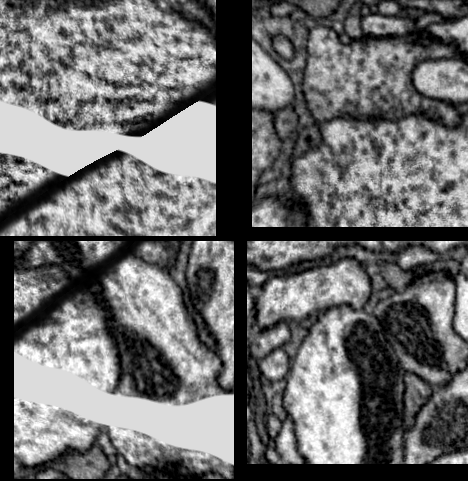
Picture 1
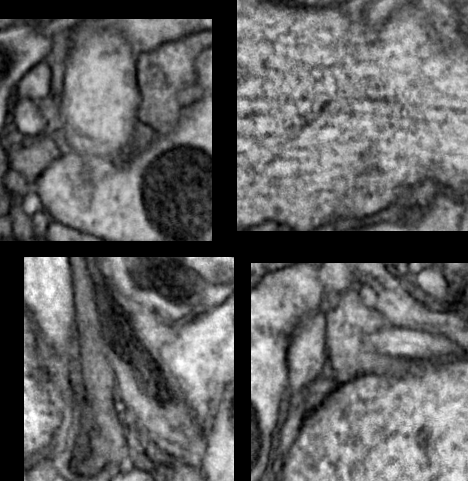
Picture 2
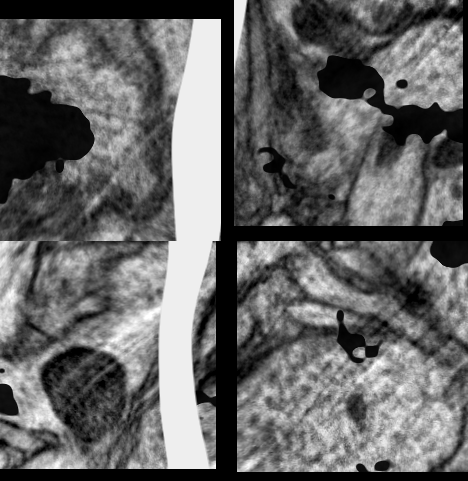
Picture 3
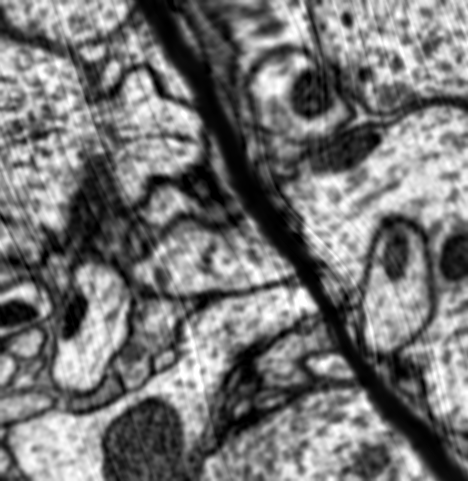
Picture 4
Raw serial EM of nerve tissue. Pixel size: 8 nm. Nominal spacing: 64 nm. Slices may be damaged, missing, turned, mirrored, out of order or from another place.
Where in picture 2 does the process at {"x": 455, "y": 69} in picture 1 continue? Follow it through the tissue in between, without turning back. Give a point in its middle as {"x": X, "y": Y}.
{"x": 398, "y": 342}

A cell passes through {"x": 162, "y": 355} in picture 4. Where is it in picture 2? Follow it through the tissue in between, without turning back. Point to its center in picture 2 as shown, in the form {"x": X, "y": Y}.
{"x": 191, "y": 94}

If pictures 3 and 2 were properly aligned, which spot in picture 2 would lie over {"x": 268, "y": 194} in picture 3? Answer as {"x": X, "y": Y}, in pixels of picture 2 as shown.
{"x": 116, "y": 448}

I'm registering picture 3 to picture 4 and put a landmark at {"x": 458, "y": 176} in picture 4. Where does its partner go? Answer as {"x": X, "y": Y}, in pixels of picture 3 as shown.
{"x": 458, "y": 95}

